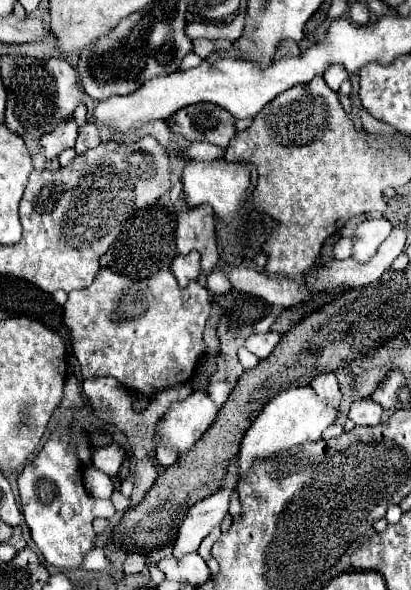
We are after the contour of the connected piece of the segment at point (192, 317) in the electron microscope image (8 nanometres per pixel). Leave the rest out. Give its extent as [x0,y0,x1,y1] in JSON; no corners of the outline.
[63,267,211,397]

